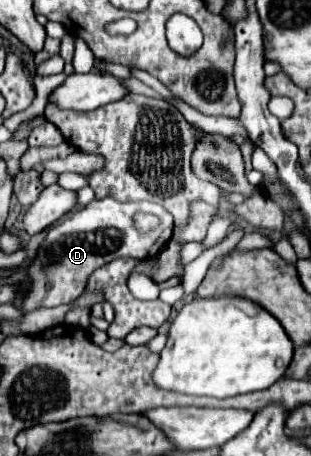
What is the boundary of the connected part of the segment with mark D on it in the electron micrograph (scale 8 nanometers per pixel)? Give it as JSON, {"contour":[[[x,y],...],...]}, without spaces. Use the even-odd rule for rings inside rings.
{"contour":[[[114,199],[92,201],[90,205],[82,207],[66,215],[64,219],[56,221],[48,229],[48,237],[38,249],[34,261],[30,261],[28,277],[30,277],[30,293],[24,297],[20,309],[32,311],[38,307],[58,307],[64,303],[76,301],[88,283],[88,277],[102,265],[118,259],[118,257],[132,257],[132,259],[146,259],[160,253],[166,247],[168,239],[172,237],[172,215],[160,209],[160,225],[150,233],[140,233],[134,225],[134,213],[142,211],[144,205],[138,203],[118,203]]]}

